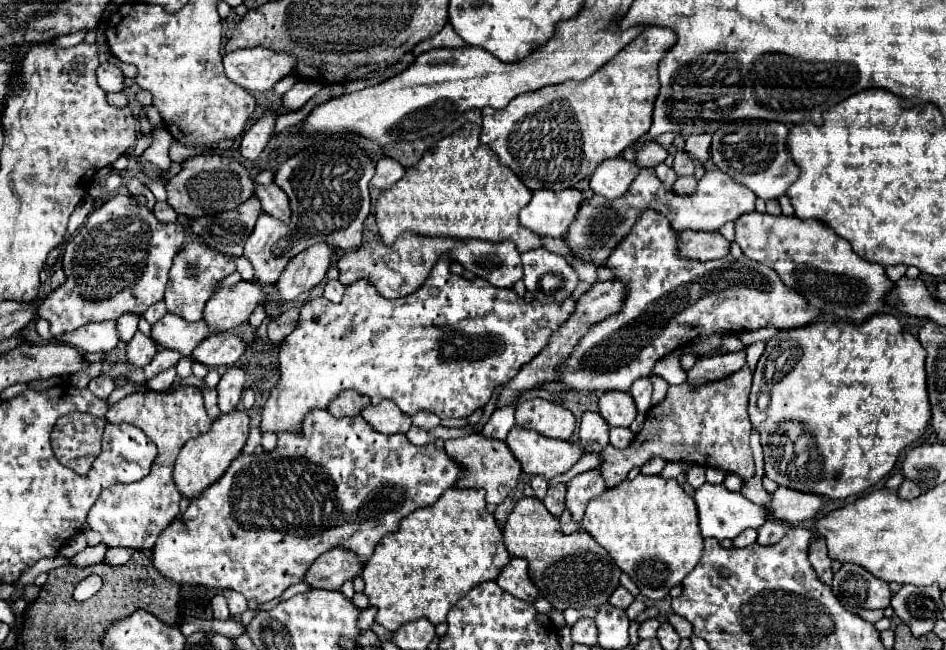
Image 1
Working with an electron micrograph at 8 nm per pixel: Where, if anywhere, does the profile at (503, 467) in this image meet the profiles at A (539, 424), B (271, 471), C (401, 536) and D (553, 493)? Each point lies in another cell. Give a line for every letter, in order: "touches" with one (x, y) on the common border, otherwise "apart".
A: apart
B: touches (457, 462)
C: touches (477, 489)
D: apart

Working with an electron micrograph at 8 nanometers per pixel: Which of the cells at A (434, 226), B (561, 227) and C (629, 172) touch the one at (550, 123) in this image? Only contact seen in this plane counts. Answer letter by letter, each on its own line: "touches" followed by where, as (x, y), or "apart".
A: touches (501, 163)
B: touches (553, 189)
C: touches (603, 160)

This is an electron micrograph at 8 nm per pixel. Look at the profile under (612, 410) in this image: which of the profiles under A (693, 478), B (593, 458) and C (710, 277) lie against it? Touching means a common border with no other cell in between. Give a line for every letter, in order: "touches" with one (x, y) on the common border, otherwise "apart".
A: apart
B: apart
C: touches (617, 390)

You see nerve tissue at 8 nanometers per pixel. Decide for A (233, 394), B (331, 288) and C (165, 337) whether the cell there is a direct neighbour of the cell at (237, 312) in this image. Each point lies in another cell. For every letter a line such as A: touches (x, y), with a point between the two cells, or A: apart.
A: apart
B: apart
C: touches (207, 325)

